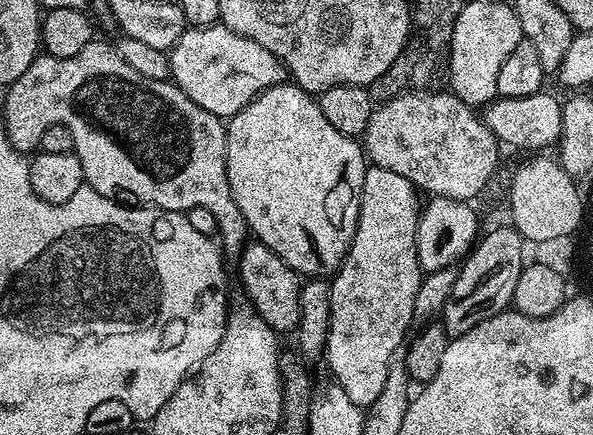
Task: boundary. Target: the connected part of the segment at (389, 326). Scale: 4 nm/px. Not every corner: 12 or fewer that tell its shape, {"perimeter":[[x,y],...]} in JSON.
{"perimeter":[[366,168],[323,361],[379,399],[413,325],[417,186]]}

